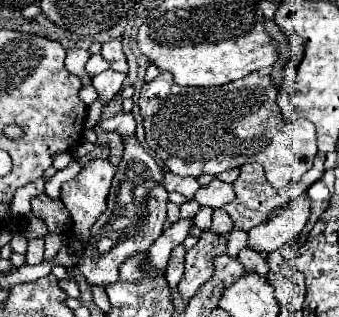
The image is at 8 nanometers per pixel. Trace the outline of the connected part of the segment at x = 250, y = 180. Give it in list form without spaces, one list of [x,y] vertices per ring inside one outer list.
[[[261,164],[241,166],[241,174],[233,188],[237,196],[231,204],[223,206],[223,210],[231,216],[235,228],[247,232],[253,226],[265,222],[269,218],[269,212],[277,210],[287,200],[279,188],[269,186]]]

